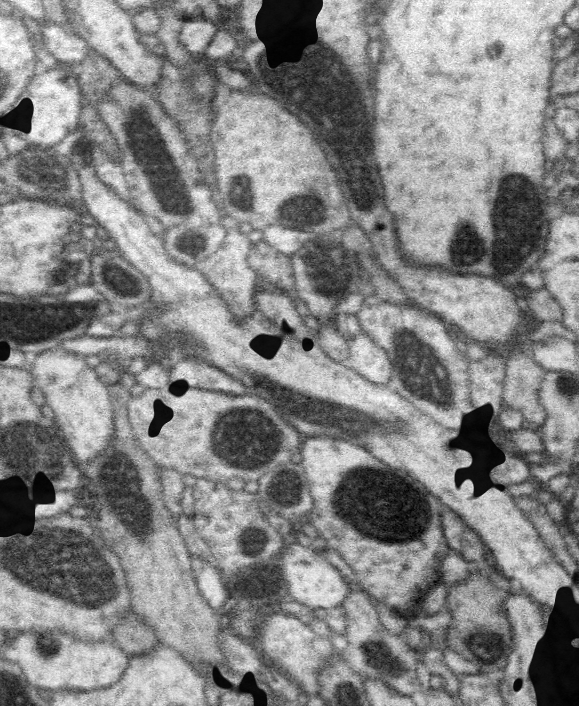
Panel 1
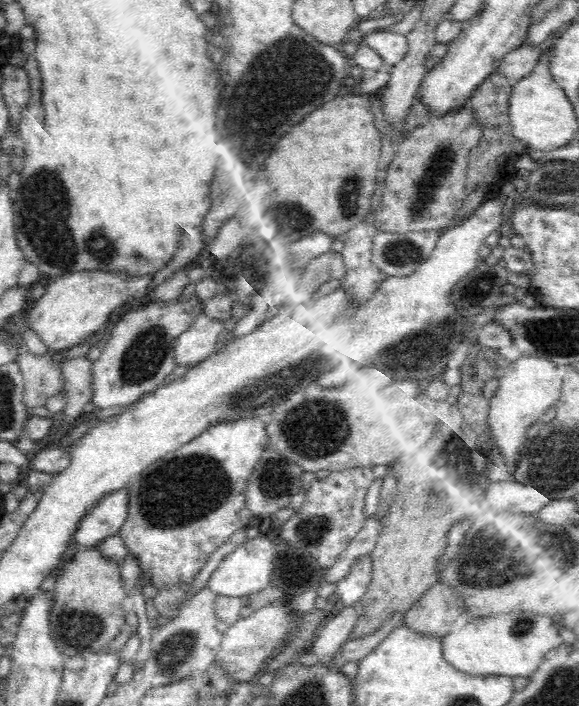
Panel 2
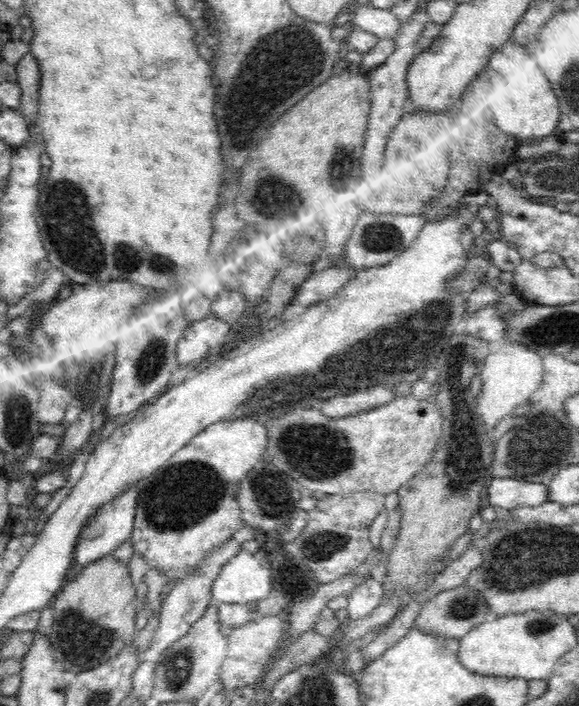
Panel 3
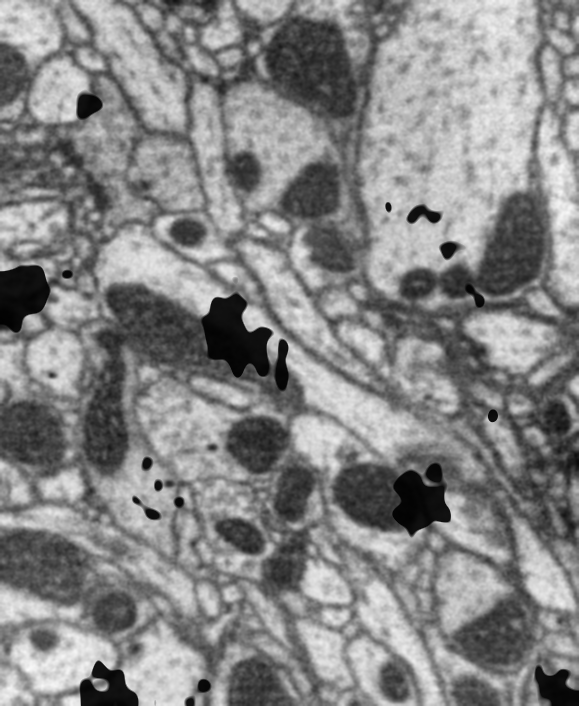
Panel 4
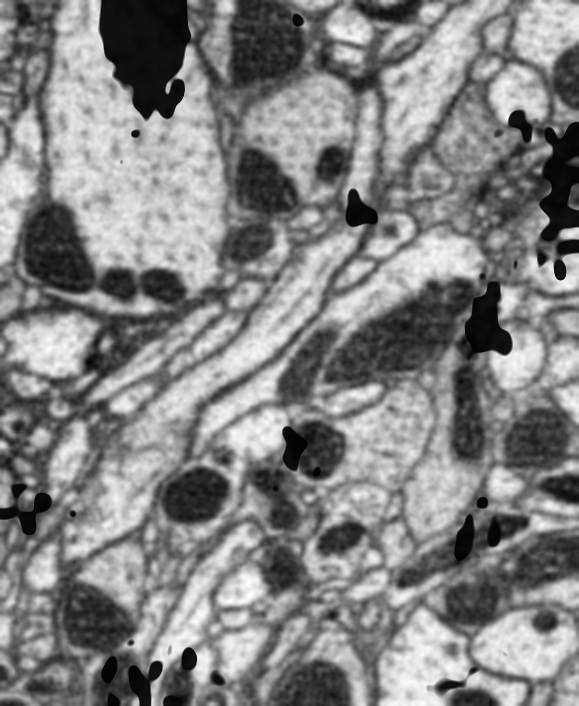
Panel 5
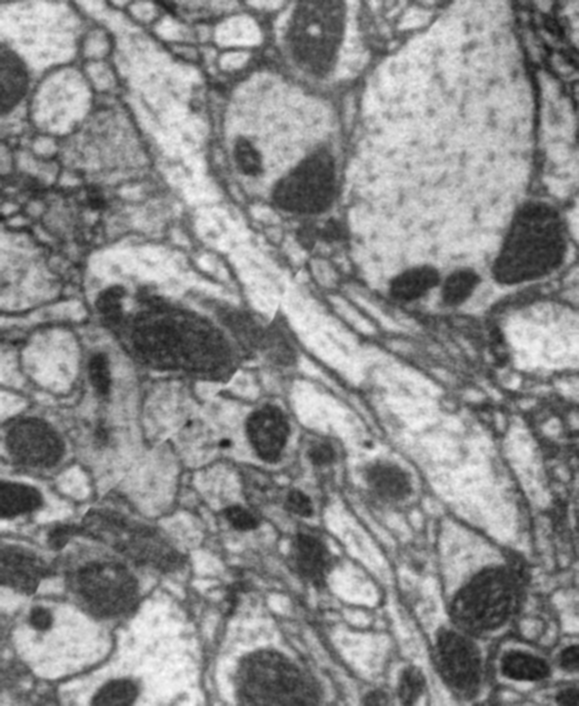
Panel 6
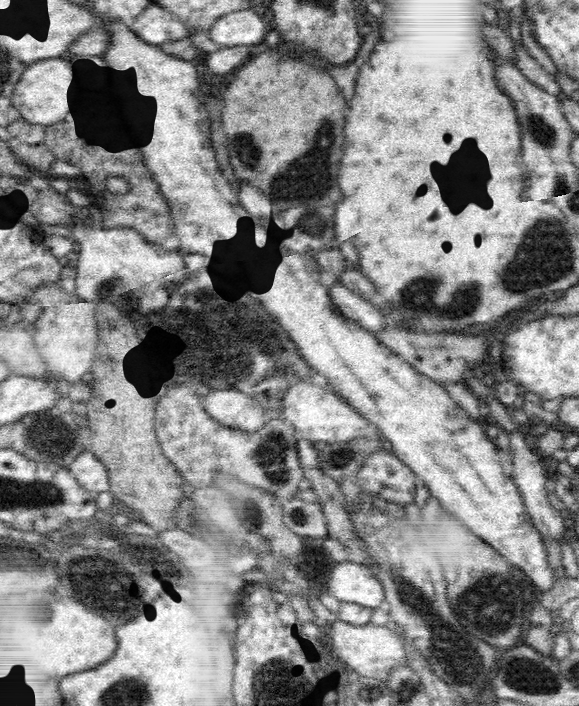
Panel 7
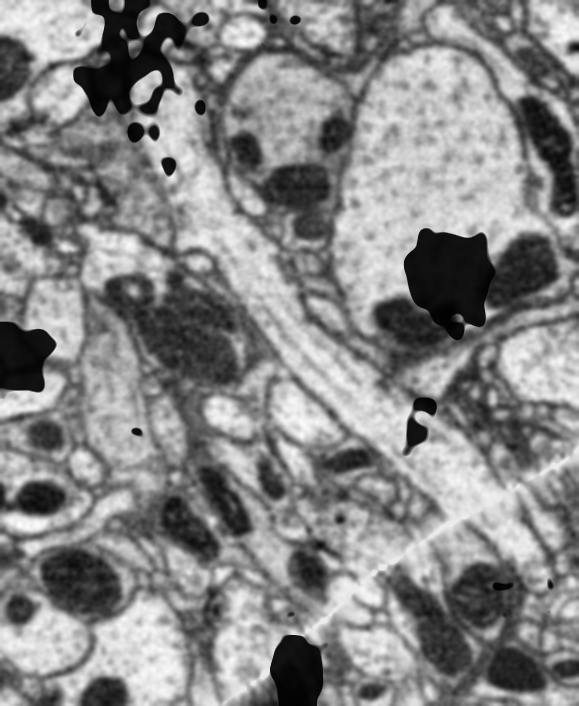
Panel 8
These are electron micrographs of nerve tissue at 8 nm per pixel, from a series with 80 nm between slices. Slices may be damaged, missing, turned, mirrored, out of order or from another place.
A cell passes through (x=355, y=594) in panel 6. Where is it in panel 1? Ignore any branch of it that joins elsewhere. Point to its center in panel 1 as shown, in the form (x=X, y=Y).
(x=310, y=581)

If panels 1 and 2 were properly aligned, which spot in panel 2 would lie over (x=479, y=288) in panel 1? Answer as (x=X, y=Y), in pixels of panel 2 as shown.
(x=85, y=276)

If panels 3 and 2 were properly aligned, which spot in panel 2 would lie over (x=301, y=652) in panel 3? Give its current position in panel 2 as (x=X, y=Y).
(x=294, y=642)

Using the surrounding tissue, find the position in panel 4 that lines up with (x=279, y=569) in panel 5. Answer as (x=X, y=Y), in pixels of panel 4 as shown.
(x=294, y=565)

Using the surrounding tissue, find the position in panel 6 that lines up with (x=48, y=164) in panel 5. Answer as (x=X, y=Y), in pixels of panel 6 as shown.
(x=534, y=151)

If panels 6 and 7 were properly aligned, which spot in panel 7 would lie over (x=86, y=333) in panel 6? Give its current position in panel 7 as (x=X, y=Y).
(x=102, y=323)

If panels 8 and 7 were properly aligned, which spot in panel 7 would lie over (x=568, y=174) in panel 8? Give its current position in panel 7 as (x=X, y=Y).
(x=564, y=170)

